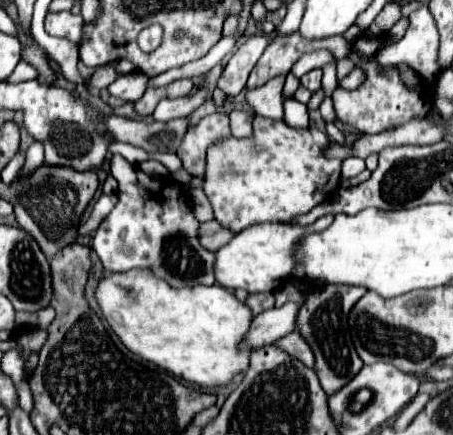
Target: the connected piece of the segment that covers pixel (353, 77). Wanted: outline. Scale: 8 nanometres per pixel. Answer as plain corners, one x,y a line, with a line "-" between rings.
354,67
352,73
350,73
344,81
340,81
340,87
344,87
344,89
356,89
356,87
360,87
360,85
366,81
364,77
366,77
366,75
364,75
364,69

